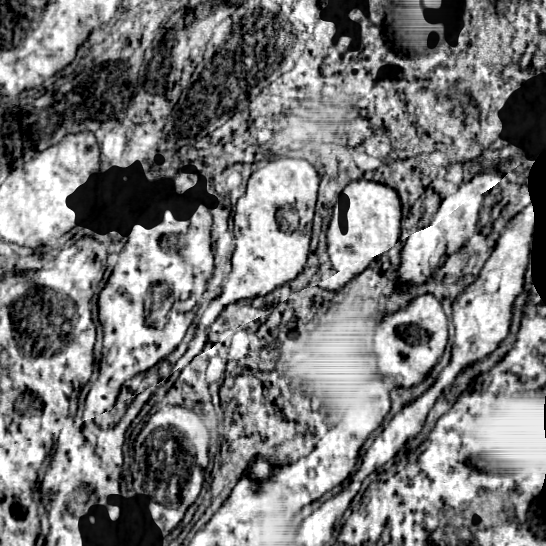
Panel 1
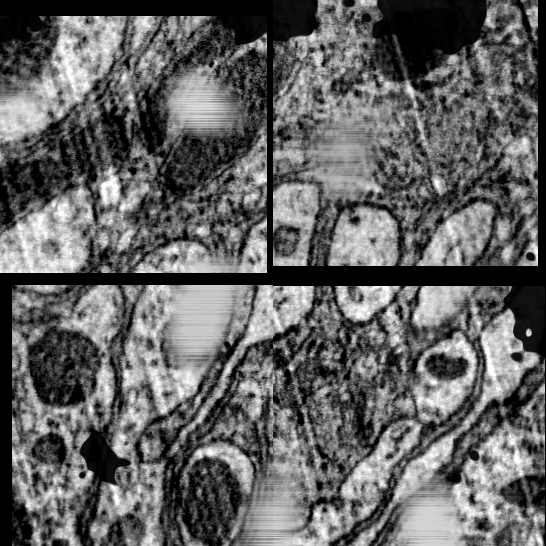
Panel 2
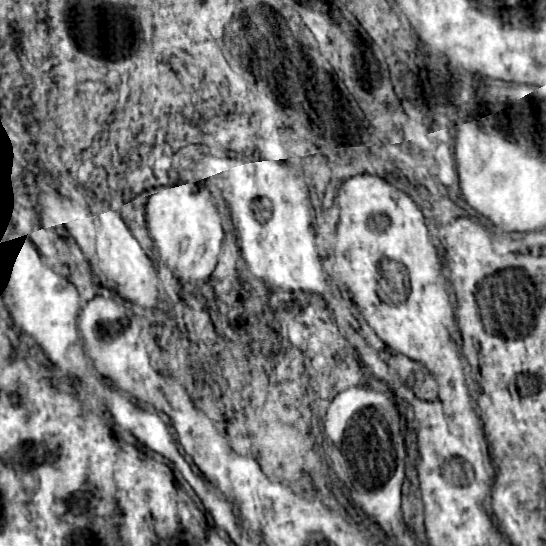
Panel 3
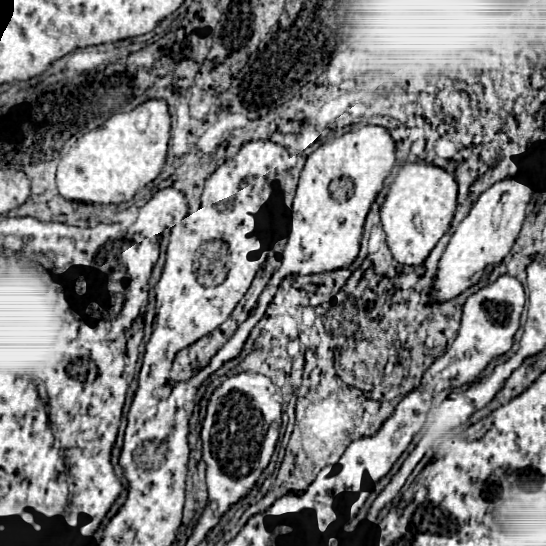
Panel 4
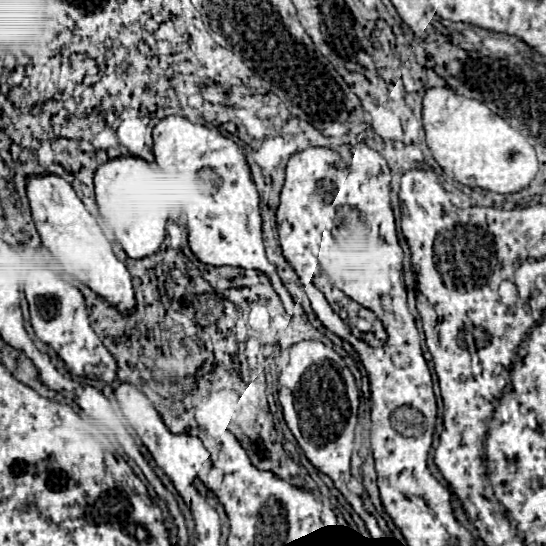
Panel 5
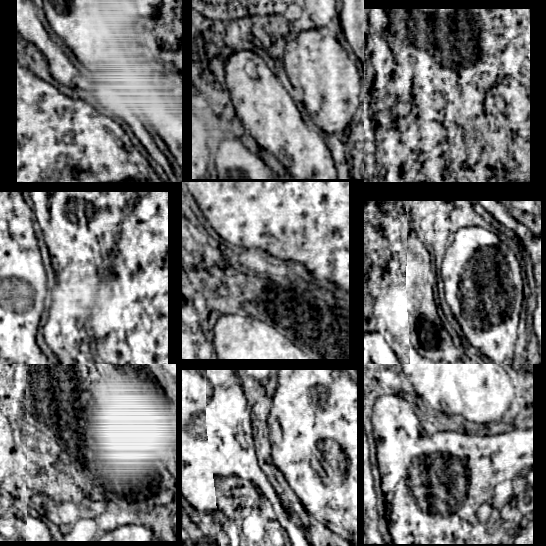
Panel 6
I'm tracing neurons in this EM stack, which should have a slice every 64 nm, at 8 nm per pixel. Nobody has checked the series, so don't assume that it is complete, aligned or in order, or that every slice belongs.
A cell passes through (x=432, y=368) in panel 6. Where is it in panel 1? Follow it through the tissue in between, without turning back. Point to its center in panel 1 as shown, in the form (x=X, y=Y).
(x=41, y=199)

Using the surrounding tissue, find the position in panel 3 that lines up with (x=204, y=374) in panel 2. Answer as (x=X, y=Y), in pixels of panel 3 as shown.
(x=371, y=318)

